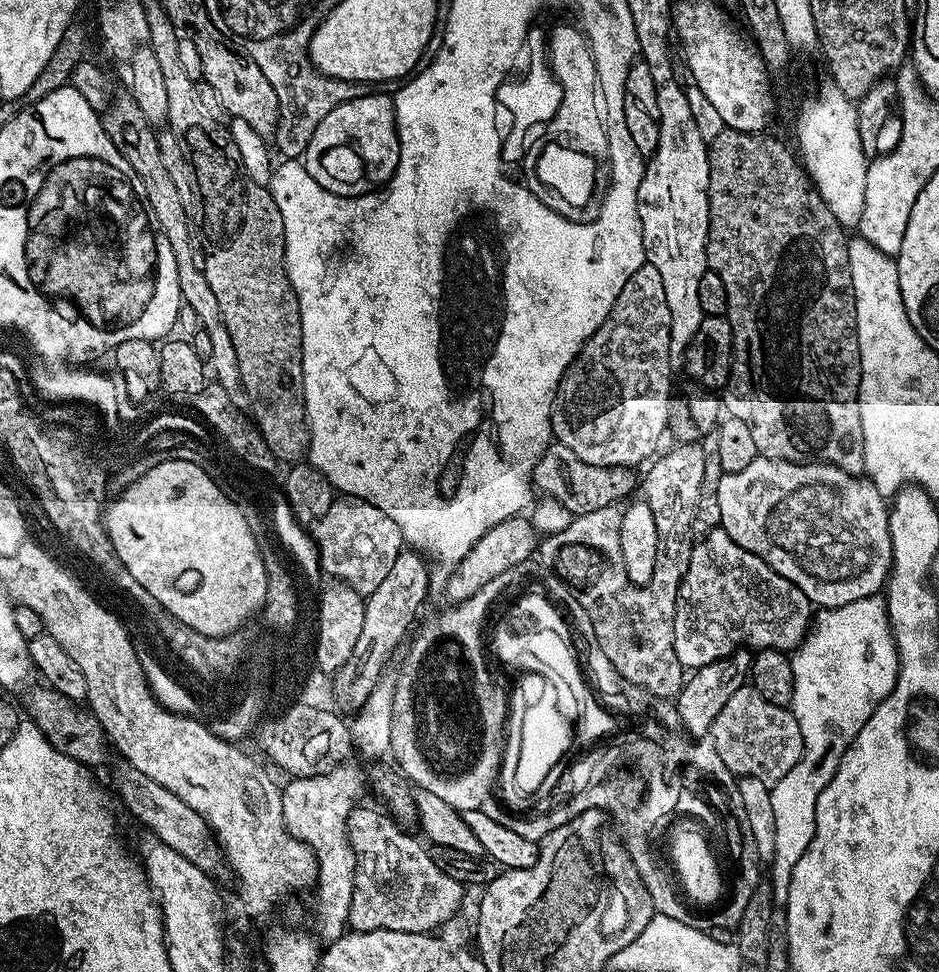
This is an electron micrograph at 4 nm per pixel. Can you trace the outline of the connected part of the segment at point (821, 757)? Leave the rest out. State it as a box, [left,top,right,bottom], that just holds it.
[770,595,900,897]

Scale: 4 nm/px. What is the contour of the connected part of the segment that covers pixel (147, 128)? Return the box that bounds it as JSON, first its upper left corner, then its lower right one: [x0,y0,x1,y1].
[102,94,240,394]

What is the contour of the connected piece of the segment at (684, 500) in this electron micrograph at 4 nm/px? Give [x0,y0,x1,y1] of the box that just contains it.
[578,443,706,698]

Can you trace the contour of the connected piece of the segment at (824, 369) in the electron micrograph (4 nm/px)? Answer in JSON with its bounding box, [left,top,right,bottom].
[708,128,864,476]

